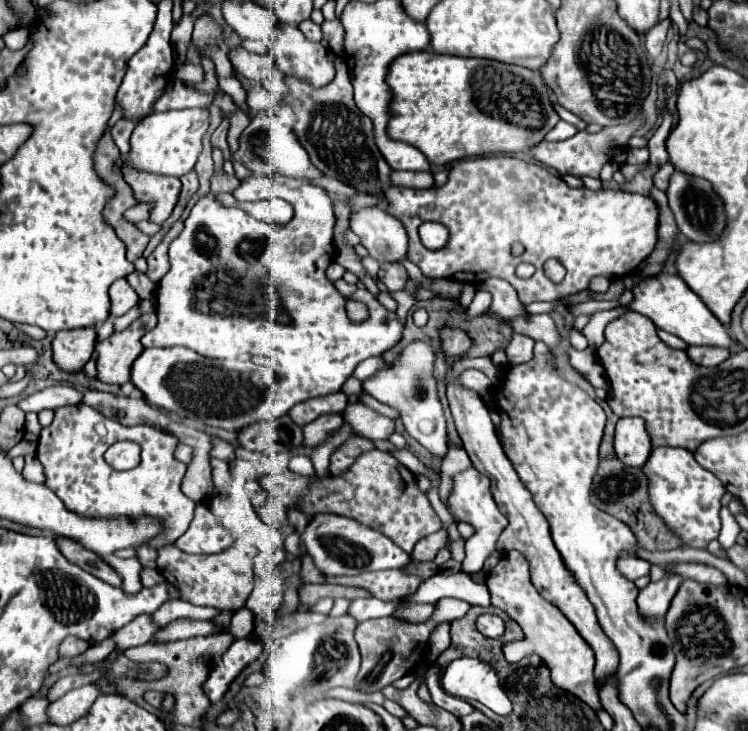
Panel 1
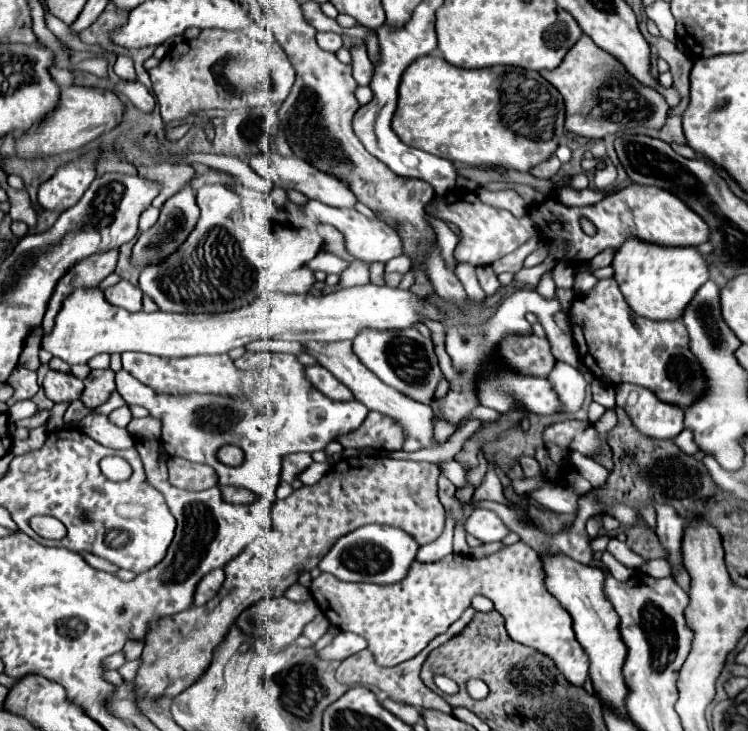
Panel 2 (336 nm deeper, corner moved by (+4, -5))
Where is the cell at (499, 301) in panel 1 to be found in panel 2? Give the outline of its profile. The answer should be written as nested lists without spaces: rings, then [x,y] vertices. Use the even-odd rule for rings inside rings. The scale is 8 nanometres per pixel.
[[[490,265],[477,267],[476,276],[481,288],[487,296],[495,294],[497,289],[500,287],[500,282],[497,275]]]

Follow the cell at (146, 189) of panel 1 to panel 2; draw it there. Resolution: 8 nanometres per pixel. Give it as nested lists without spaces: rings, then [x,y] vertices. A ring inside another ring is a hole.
[[[110,250],[104,254],[94,254],[90,258],[86,258],[84,262],[76,264],[74,268],[68,270],[68,274],[58,282],[54,296],[48,304],[48,310],[44,314],[44,322],[42,322],[42,336],[50,334],[50,330],[54,328],[54,318],[58,314],[58,310],[62,308],[62,300],[68,294],[68,290],[78,290],[78,288],[94,288],[98,286],[106,276],[110,276],[116,268],[116,260],[118,260],[118,250]]]

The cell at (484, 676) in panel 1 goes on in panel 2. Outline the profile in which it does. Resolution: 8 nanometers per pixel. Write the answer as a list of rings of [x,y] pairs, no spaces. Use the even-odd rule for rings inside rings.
[[[524,542],[506,546],[480,560],[452,552],[434,564],[414,562],[410,574],[394,586],[352,584],[322,572],[312,580],[310,592],[334,626],[368,640],[368,650],[380,666],[396,666],[414,658],[432,638],[446,632],[450,624],[460,618],[472,602],[472,596],[482,594],[490,598],[504,616],[510,638],[550,656],[562,674],[576,686],[582,686],[588,676],[588,658],[574,638],[572,618],[546,590],[542,560]]]

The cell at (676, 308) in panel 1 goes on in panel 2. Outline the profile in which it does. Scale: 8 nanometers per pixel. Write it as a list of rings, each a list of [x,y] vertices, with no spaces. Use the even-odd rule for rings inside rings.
[[[626,238],[612,260],[614,278],[630,308],[650,320],[678,320],[696,290],[710,278],[704,256],[690,246],[660,246],[640,238]]]

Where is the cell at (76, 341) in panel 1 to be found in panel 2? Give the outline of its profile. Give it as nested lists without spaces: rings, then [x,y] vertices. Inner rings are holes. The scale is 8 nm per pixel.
[[[50,370],[44,378],[44,394],[54,404],[78,400],[82,390],[84,390],[84,384],[74,374],[62,374],[62,372]]]

